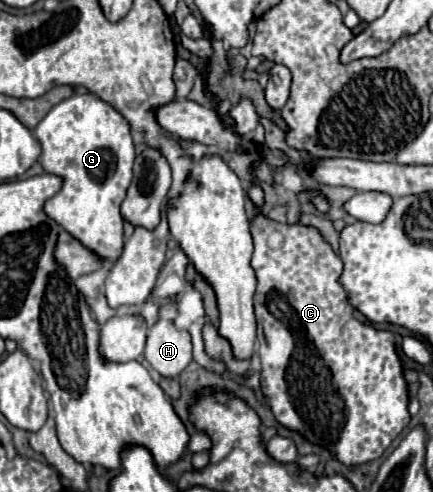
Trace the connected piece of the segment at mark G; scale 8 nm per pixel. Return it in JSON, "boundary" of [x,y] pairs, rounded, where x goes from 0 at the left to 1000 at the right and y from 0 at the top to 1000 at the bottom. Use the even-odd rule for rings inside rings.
{"boundary":[[[215,189],[164,193],[127,213],[76,270],[99,299],[99,348],[145,364],[141,388],[109,404],[104,433],[233,530],[266,535],[284,514],[279,409],[303,372],[312,323],[293,242]]]}

